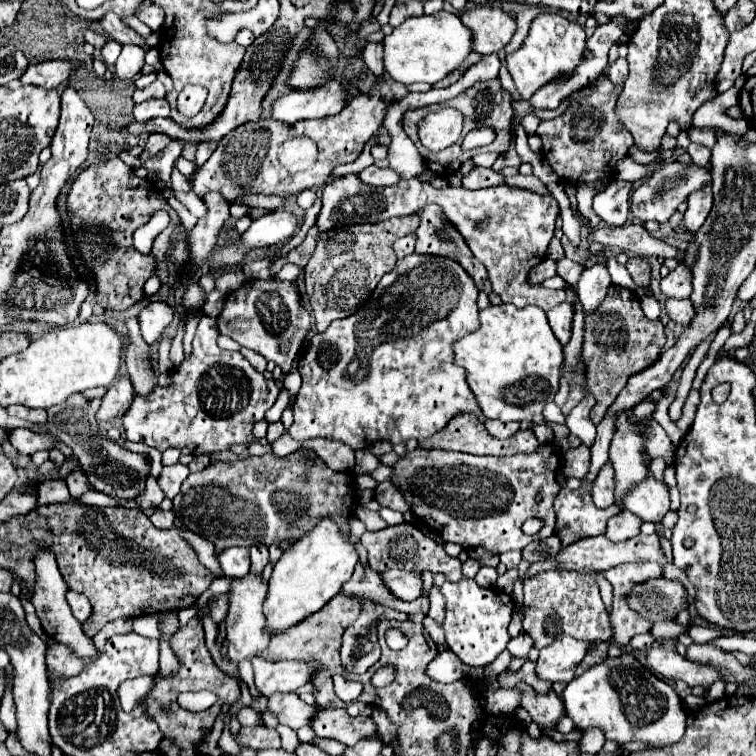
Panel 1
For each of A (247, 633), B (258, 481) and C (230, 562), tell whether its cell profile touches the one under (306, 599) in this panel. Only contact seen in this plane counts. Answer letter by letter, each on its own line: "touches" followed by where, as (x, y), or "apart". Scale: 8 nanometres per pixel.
A: touches (263, 611)
B: touches (318, 523)
C: apart

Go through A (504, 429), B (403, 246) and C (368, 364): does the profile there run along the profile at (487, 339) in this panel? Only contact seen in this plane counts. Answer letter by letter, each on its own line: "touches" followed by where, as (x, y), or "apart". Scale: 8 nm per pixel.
A: touches (503, 421)
B: apart
C: touches (465, 369)

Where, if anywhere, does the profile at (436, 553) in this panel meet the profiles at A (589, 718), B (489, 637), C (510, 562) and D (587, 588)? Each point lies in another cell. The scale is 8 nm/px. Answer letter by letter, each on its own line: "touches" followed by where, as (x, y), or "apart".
A: apart
B: touches (454, 581)
C: apart
D: apart

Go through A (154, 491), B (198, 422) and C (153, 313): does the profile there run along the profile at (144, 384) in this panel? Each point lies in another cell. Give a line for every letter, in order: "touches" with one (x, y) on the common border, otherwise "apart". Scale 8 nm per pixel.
A: apart
B: touches (147, 393)
C: touches (141, 331)

